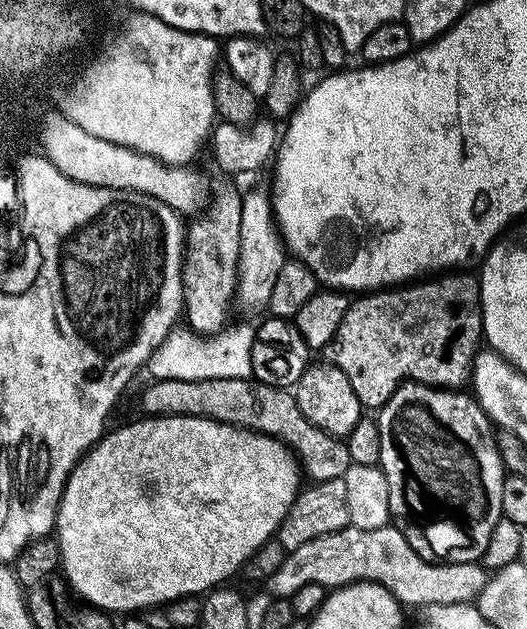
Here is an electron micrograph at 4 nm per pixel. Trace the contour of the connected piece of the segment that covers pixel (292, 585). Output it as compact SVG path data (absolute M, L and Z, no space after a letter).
M389 523L374 531L362 531L349 525L347 529L339 529L330 535L310 539L310 543L302 543L302 547L291 550L285 556L282 567L274 571L266 585L277 598L288 599L308 583L339 587L353 585L355 581L374 581L394 594L402 606L423 607L475 602L488 579L489 574L483 564L474 561L440 565L436 561L422 559L422 555L410 547L406 535Z

